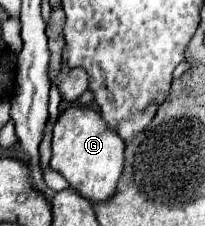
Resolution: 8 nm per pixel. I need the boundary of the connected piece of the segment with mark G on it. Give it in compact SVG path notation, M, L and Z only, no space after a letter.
M71 105L61 113L53 129L51 167L59 171L85 199L101 203L115 193L123 171L123 149L123 139L117 135L117 131L107 129L103 117L95 109L89 105Z

